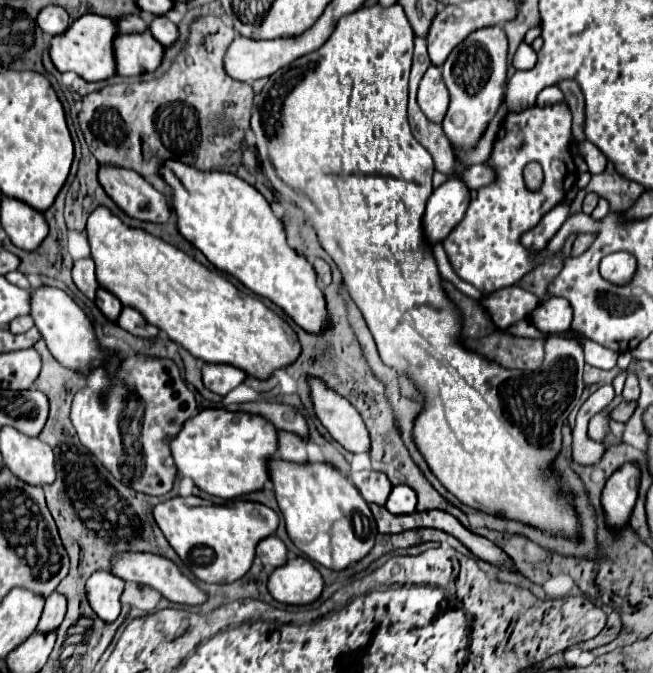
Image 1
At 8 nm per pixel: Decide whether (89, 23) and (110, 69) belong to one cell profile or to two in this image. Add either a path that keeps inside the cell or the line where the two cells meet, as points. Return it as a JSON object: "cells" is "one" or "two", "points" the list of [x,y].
{"cells":"one","points":[[100,66]]}

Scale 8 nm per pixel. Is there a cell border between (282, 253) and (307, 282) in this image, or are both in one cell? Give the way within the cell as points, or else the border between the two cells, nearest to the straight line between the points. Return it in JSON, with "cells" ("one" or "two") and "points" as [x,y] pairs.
{"cells":"one","points":[[297,269]]}

